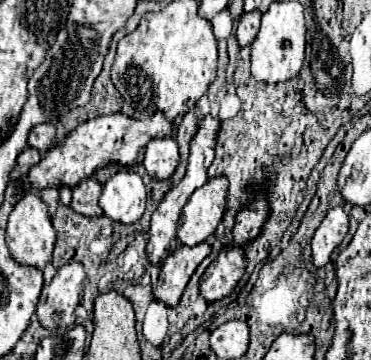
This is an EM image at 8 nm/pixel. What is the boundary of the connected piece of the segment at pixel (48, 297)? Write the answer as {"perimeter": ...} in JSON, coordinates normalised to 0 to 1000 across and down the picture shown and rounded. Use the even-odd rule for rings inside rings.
{"perimeter":[[[213,725],[159,742],[137,786],[116,792],[100,881],[121,914],[154,914],[159,903],[191,908],[202,897],[202,853],[218,836],[229,781],[229,747]]]}

